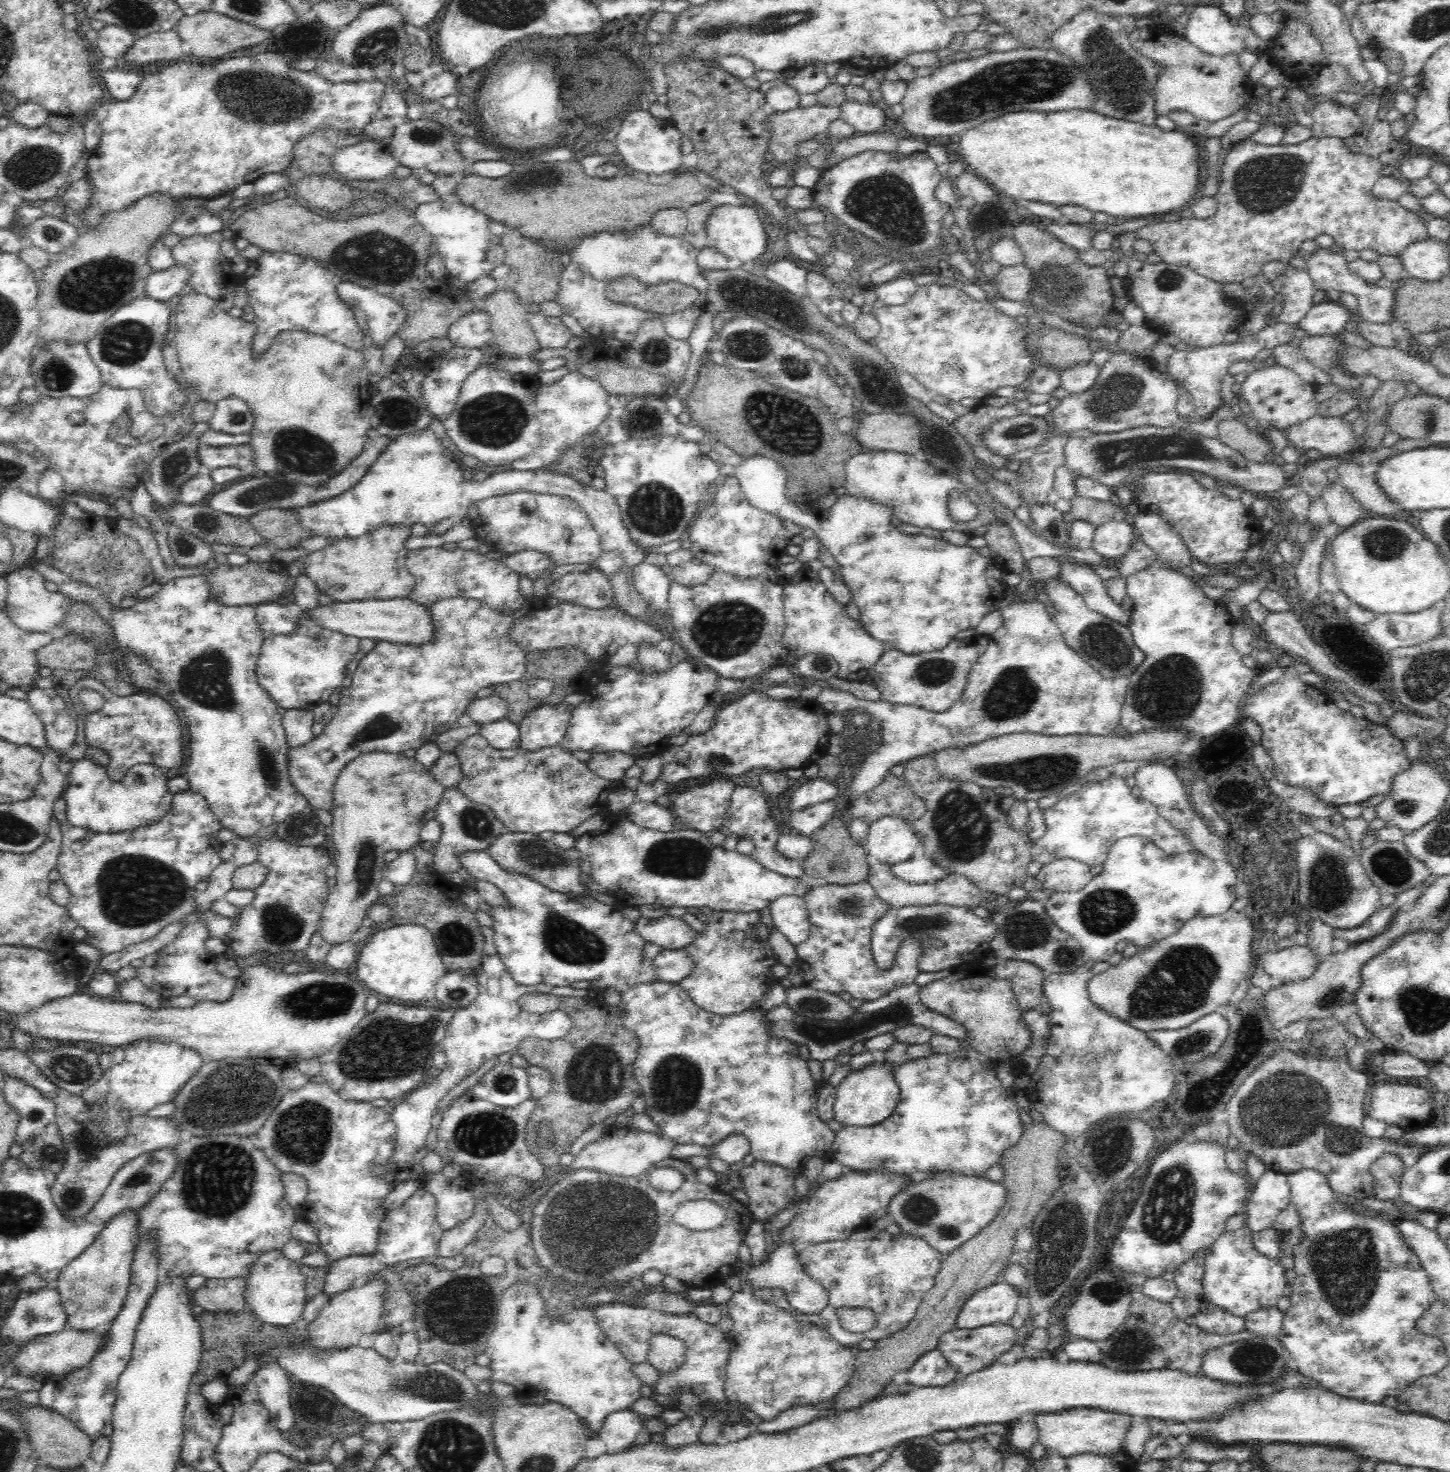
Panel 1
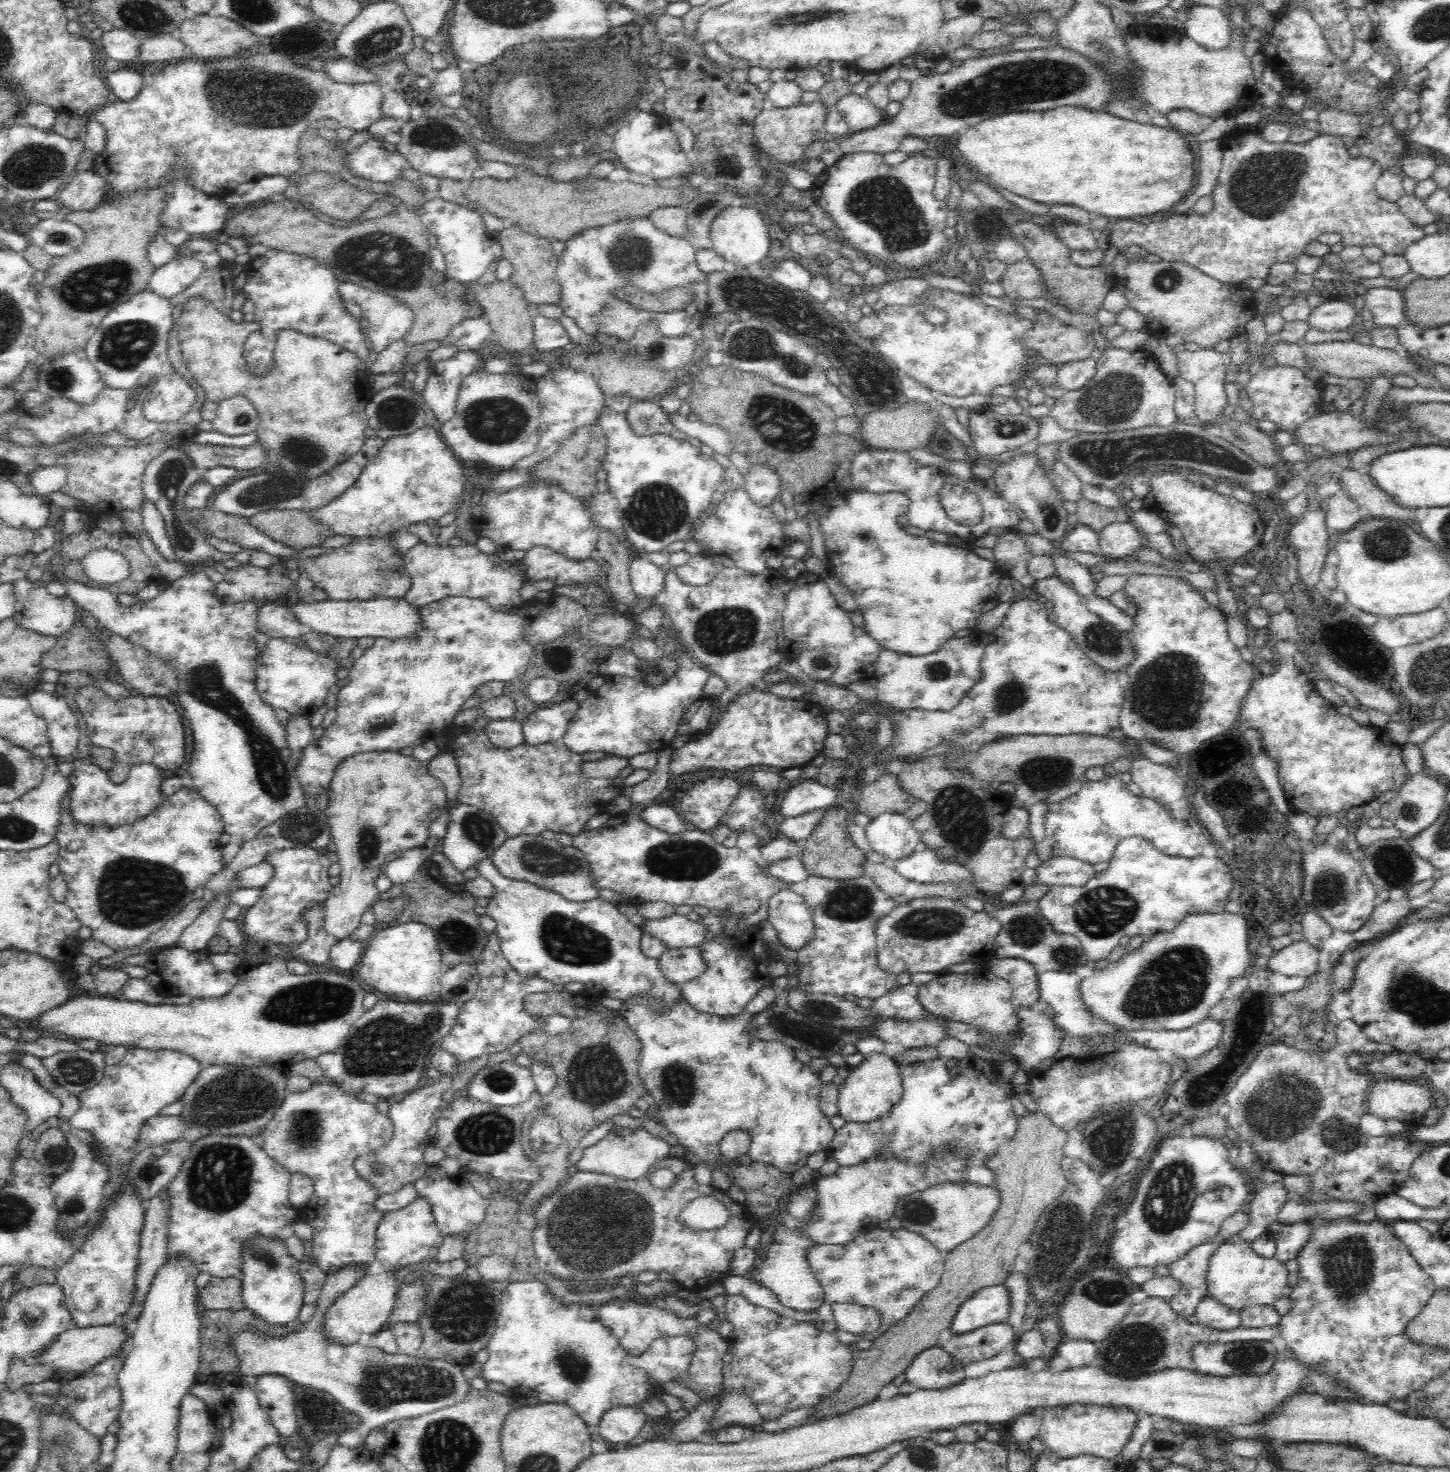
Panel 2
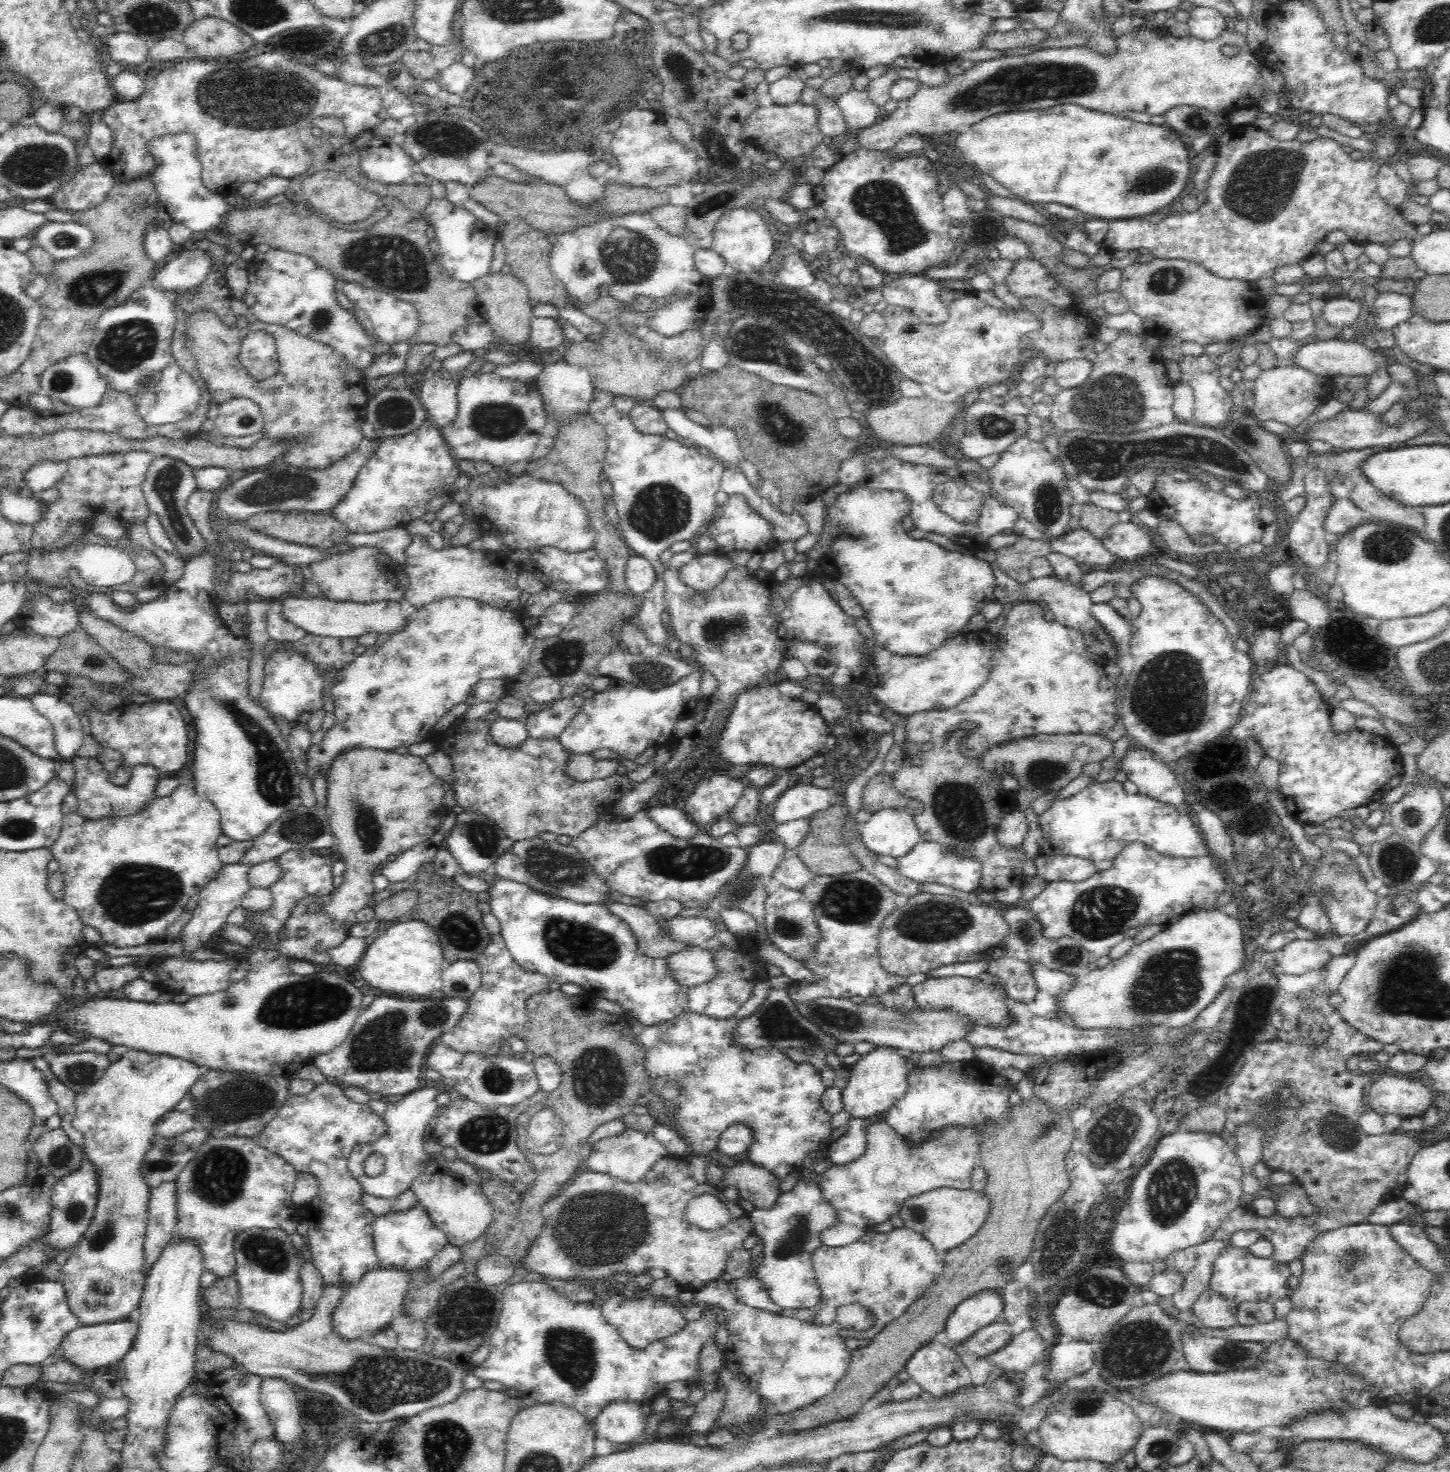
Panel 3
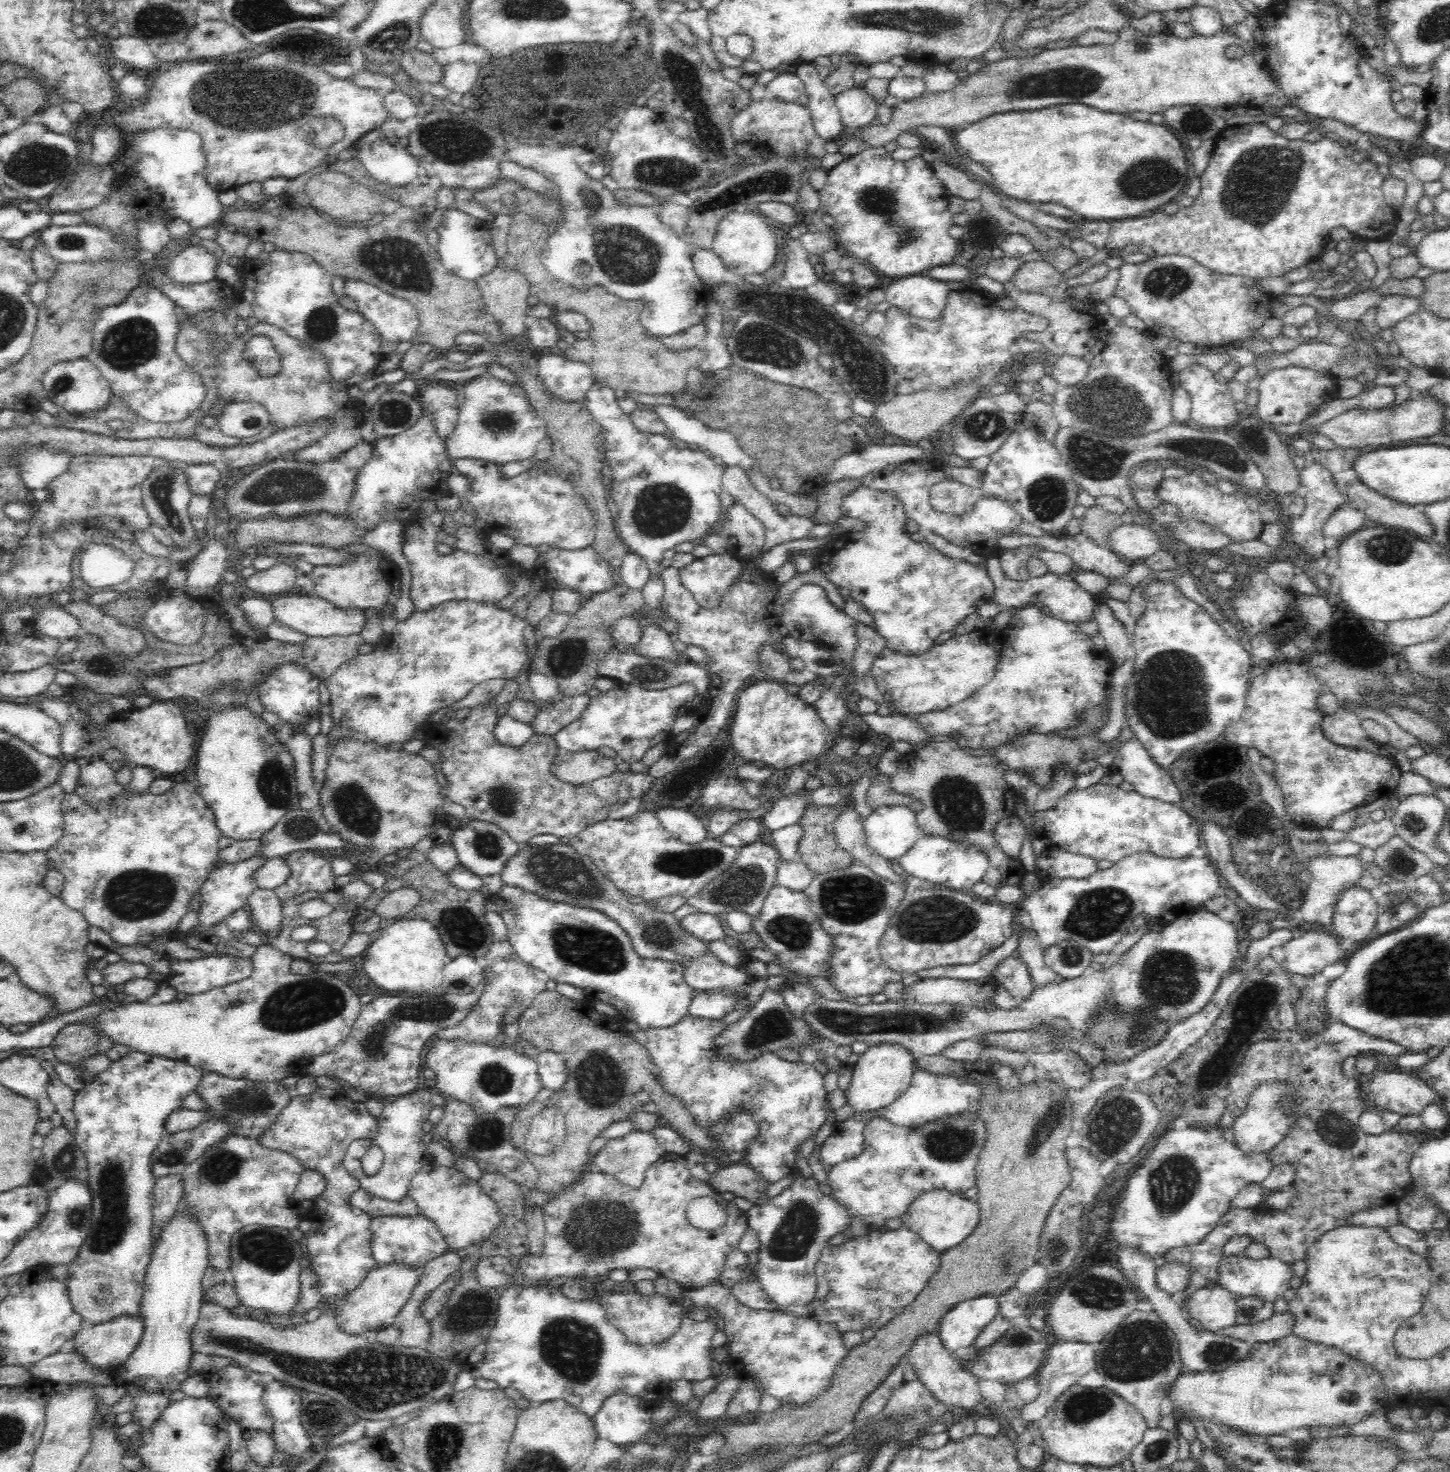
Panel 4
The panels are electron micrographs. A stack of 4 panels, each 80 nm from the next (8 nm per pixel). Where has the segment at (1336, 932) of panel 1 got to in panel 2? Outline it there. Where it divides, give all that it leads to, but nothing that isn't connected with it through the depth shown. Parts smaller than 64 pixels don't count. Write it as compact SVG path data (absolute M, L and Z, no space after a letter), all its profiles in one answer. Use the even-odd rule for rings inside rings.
M1404 896L1398 902L1386 901L1379 904L1373 910L1370 918L1358 930L1350 932L1352 939L1362 942L1362 940L1372 940L1384 932L1393 932L1399 927L1402 918L1413 912L1408 902L1409 900Z

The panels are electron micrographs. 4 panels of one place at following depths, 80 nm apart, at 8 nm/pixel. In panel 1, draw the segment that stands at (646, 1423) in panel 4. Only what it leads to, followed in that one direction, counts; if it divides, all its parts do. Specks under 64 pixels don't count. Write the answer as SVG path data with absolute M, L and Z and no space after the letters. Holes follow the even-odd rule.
M626 1409L606 1417L599 1438L605 1445L605 1453L613 1455L634 1448L633 1444L643 1430L642 1417Z

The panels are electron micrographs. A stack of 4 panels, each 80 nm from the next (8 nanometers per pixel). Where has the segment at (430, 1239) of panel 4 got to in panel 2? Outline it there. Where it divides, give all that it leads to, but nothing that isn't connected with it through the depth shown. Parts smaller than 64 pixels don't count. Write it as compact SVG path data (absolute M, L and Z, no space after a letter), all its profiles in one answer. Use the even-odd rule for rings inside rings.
M416 1196L408 1206L385 1213L376 1231L375 1258L382 1261L386 1270L433 1260L445 1234L435 1223L431 1202L423 1196Z

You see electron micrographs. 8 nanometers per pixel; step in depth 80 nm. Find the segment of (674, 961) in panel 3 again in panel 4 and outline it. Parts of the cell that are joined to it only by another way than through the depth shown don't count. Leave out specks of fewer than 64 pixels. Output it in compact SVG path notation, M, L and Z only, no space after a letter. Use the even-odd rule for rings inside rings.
M712 952L686 958L676 964L682 969L684 983L695 991L725 988L746 994L748 990L748 974L738 967L721 962Z

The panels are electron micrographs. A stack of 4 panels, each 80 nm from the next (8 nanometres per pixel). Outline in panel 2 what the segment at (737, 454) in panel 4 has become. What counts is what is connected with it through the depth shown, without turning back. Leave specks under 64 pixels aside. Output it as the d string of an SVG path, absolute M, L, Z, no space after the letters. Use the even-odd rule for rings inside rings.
M680 414L670 416L670 421L674 422L679 434L688 439L692 436L694 442L710 446L714 453L728 455L733 450L726 431L718 425L706 425L702 421L688 420Z

